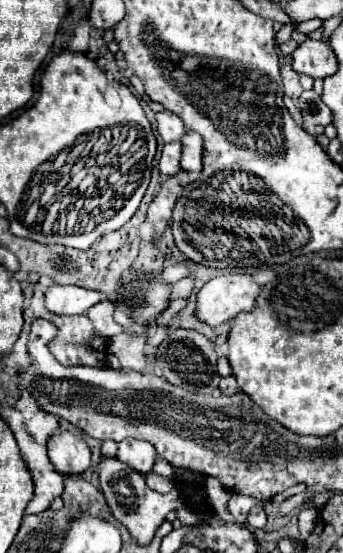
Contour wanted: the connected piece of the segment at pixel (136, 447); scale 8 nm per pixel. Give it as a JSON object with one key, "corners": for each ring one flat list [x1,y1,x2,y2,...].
{"corners":[[126,438,118,444,118,458,128,462,128,466,132,466,134,470,140,470,146,474,152,470,156,456,158,456,156,448,146,440]]}

